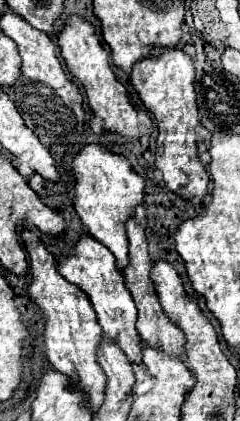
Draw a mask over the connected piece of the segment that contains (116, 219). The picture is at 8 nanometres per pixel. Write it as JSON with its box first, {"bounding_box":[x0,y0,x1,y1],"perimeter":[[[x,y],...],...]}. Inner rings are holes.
{"bounding_box":[73,146,145,270],"perimeter":[[[87,146],[73,160],[75,172],[75,210],[85,226],[85,230],[103,246],[107,246],[117,258],[117,268],[123,270],[127,266],[127,232],[125,222],[135,218],[135,208],[143,206],[145,200],[145,180],[131,170],[131,164],[125,156],[113,154],[103,146]]]}

